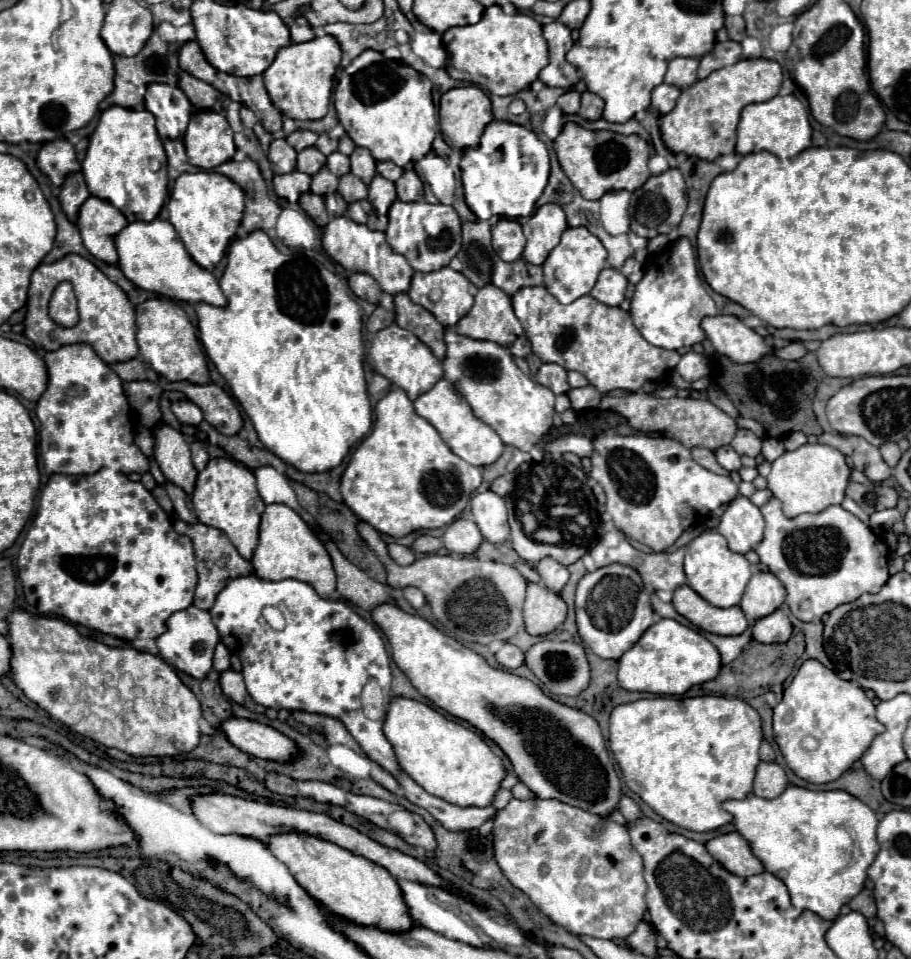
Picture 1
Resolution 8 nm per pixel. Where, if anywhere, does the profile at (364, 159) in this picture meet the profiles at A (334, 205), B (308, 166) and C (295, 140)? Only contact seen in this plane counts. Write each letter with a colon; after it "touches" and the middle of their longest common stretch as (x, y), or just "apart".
A: apart
B: apart
C: apart

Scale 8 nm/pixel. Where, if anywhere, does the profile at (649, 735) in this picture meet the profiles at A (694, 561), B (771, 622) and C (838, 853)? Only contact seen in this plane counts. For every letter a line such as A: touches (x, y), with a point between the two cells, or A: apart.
A: apart
B: apart
C: touches (730, 799)

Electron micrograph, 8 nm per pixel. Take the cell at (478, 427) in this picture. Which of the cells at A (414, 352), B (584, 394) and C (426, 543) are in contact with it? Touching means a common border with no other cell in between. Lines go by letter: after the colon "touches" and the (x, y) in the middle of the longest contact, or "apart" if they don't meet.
A: touches (428, 389)
B: apart
C: apart

